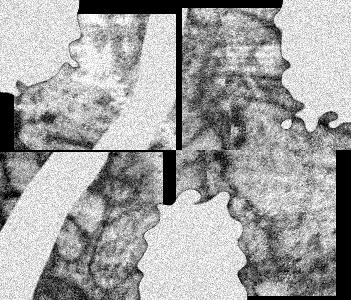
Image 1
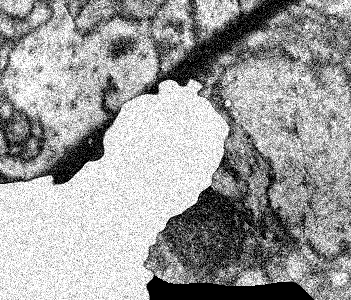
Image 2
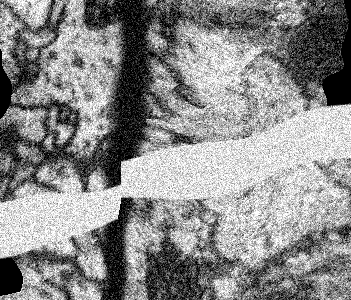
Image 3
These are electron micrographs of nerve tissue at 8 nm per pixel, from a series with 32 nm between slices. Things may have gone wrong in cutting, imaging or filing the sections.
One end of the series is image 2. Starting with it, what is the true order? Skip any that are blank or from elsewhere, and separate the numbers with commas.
2, 3, 1

